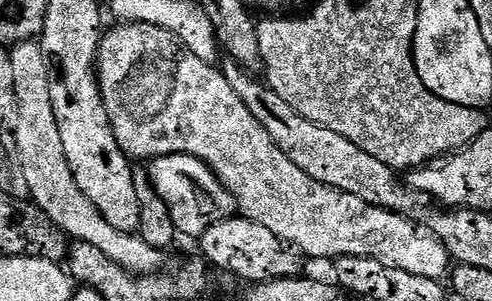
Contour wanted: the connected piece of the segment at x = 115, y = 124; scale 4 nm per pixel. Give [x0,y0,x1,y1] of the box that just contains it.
[96,23,452,281]

